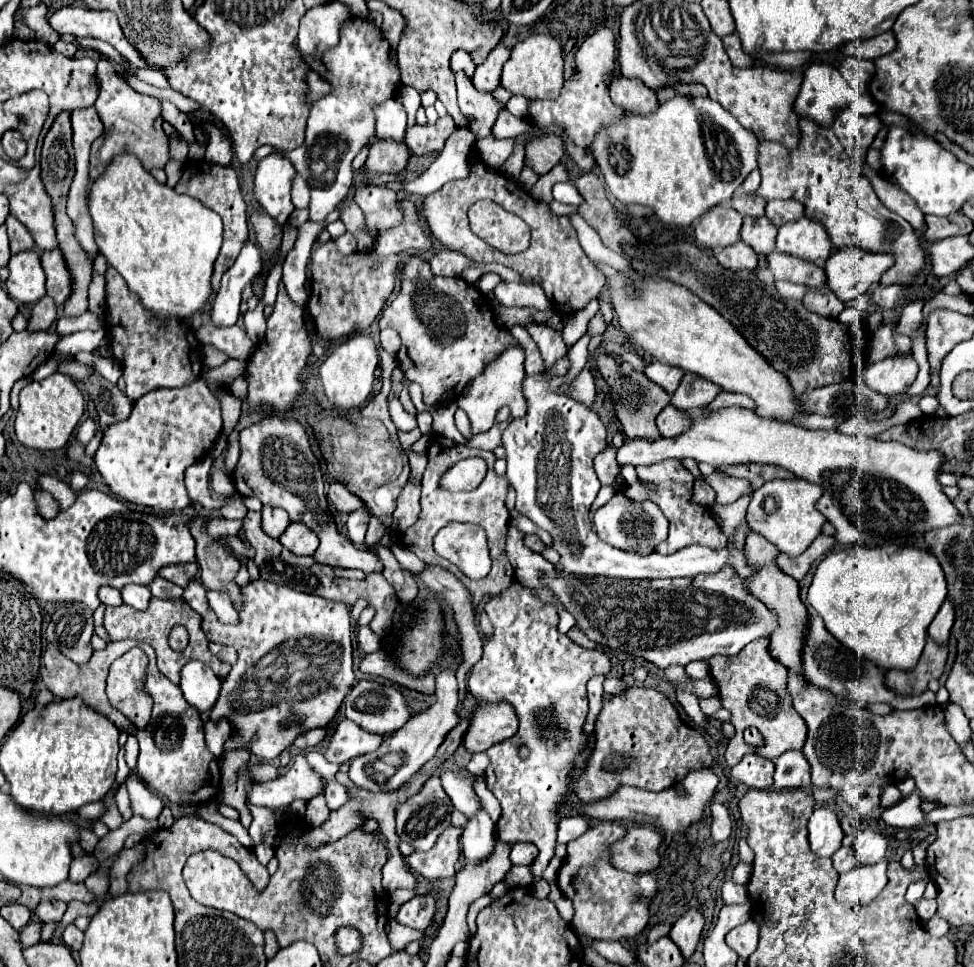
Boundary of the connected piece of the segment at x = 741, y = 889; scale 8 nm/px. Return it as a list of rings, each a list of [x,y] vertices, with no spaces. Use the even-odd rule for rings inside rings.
[[[726,881],[722,885],[722,899],[724,899],[724,903],[746,903],[748,901],[746,885],[738,885],[734,881]]]

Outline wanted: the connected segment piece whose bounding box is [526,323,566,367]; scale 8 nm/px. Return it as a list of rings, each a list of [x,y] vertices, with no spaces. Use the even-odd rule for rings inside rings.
[[[536,323],[526,325],[526,329],[532,335],[532,339],[536,341],[546,367],[552,367],[566,353],[566,345],[564,345],[564,341],[562,341],[558,331],[552,331],[550,327],[536,325]]]

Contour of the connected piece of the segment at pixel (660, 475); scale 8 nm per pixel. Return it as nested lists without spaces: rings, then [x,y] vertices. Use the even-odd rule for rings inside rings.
[[[664,459],[664,461],[660,461],[660,463],[648,465],[648,467],[636,467],[636,473],[638,473],[638,477],[642,477],[644,481],[652,481],[652,483],[656,485],[656,493],[654,493],[654,495],[648,495],[646,489],[640,487],[640,485],[628,485],[628,487],[624,489],[624,493],[626,493],[632,501],[644,501],[644,499],[654,501],[654,503],[662,509],[662,513],[666,515],[666,519],[670,521],[668,539],[656,547],[658,553],[669,555],[676,553],[678,549],[688,547],[688,545],[704,545],[704,547],[713,550],[720,550],[726,547],[726,537],[724,537],[720,525],[716,523],[716,519],[712,517],[710,507],[696,505],[696,503],[690,499],[690,497],[692,497],[692,481],[694,481],[694,475],[682,465],[680,459]]]

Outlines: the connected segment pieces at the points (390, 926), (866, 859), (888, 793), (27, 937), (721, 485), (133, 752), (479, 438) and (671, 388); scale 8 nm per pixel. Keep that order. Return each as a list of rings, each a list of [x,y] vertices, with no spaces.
[[[393,919],[387,923],[386,933],[388,933],[388,939],[390,939],[394,951],[400,951],[402,947],[406,947],[406,943],[410,943],[414,939],[422,939],[422,935],[424,935],[424,931],[414,931]]]
[[[858,831],[854,851],[860,865],[874,865],[886,855],[886,837],[874,831]]]
[[[888,785],[888,787],[884,787],[884,791],[882,791],[882,809],[888,809],[888,807],[892,807],[894,803],[898,803],[902,799],[902,793],[898,791],[898,787],[894,787],[894,785]]]
[[[30,923],[20,931],[22,949],[26,949],[30,945],[36,945],[40,941],[40,927],[42,927],[42,923]]]
[[[716,469],[712,475],[704,477],[704,481],[706,481],[708,485],[712,485],[712,489],[716,491],[715,503],[732,503],[732,501],[736,501],[740,495],[752,493],[748,481],[728,477],[722,469]]]
[[[128,733],[128,741],[126,741],[126,763],[130,769],[136,767],[136,757],[138,757],[138,741],[134,737],[134,733]]]
[[[511,419],[502,423],[495,423],[495,426],[493,426],[487,432],[474,435],[468,439],[466,446],[484,449],[485,451],[493,451],[498,445],[501,444],[502,433],[504,429],[508,427],[510,421]]]
[[[650,363],[644,373],[654,381],[658,383],[662,389],[666,389],[668,393],[674,393],[676,391],[676,385],[680,385],[682,377],[684,377],[684,371],[678,369],[678,367],[670,367],[670,365],[664,365],[664,363]]]

